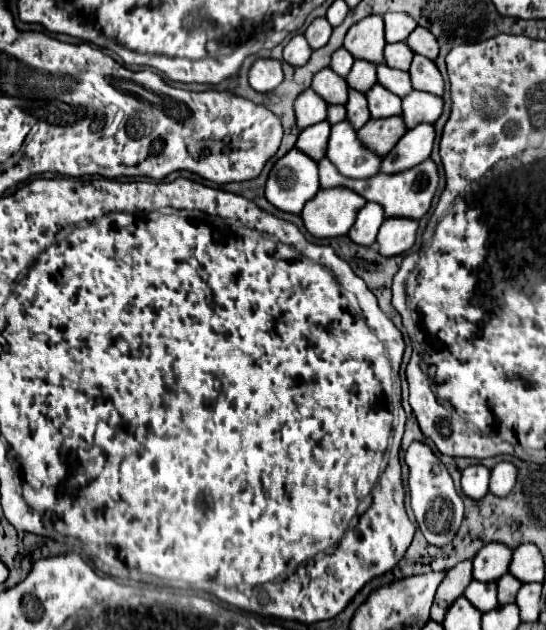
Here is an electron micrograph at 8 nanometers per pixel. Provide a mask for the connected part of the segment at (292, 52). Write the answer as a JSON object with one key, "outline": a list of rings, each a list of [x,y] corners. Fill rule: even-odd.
{"outline":[[[297,34],[289,40],[289,44],[283,48],[283,60],[291,66],[303,66],[309,56],[311,56],[311,48],[307,46],[307,40],[303,34]]]}

